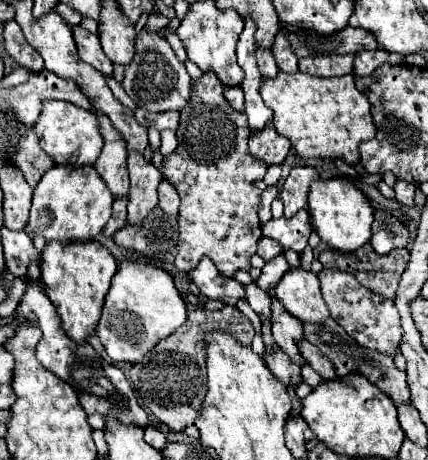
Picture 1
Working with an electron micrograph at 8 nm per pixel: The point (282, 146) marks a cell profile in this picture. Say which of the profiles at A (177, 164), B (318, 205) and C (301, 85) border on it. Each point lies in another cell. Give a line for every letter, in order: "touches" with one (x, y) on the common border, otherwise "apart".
A: touches (252, 154)
B: apart
C: touches (282, 135)

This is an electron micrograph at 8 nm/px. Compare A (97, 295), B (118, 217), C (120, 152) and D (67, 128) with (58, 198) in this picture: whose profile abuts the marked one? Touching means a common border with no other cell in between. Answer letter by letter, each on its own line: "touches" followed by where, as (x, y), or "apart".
A: touches (70, 243)
B: touches (111, 214)
C: touches (104, 181)
D: touches (81, 165)

